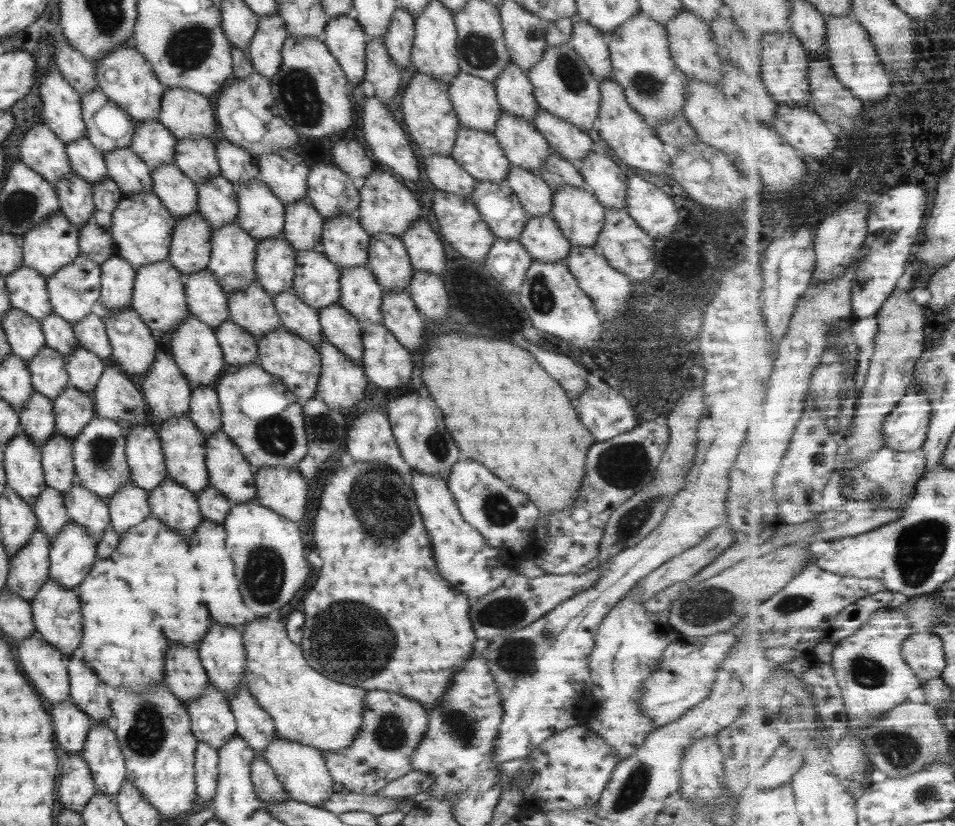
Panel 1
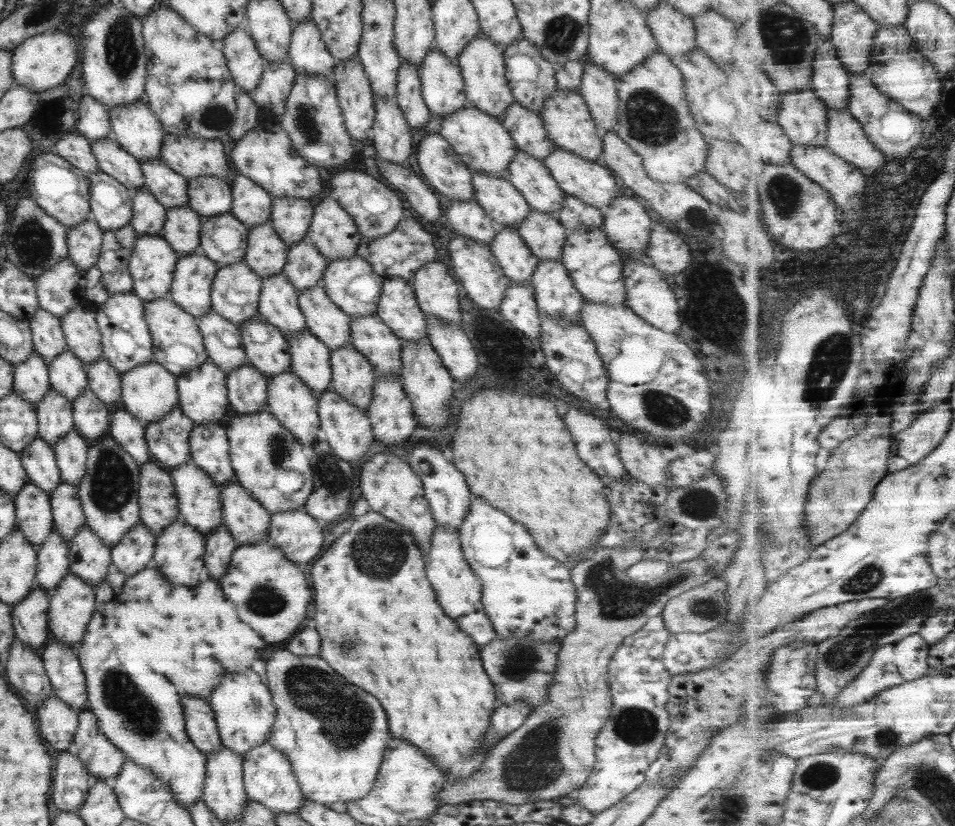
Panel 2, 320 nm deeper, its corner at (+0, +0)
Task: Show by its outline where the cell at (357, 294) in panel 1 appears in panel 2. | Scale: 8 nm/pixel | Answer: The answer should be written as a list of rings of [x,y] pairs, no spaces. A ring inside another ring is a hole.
[[[375,314],[365,317],[351,317],[349,318],[349,326],[350,345],[367,359],[376,376],[398,373],[400,368],[400,345],[403,341],[397,338],[388,326],[381,323],[381,320]]]

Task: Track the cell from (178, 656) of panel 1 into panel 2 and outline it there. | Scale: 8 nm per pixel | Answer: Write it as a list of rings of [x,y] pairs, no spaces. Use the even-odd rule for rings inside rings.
[[[185,696],[179,700],[188,739],[205,756],[220,746],[213,712],[207,700]]]

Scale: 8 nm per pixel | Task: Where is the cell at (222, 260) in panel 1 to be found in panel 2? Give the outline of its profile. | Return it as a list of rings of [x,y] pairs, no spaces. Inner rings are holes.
[[[243,262],[218,268],[210,286],[210,310],[238,326],[258,313],[262,280]]]

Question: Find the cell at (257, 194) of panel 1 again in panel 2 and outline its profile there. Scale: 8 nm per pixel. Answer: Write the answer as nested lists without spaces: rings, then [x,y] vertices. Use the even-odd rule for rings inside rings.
[[[269,221],[249,228],[242,261],[261,279],[282,272],[287,247],[281,243]]]

